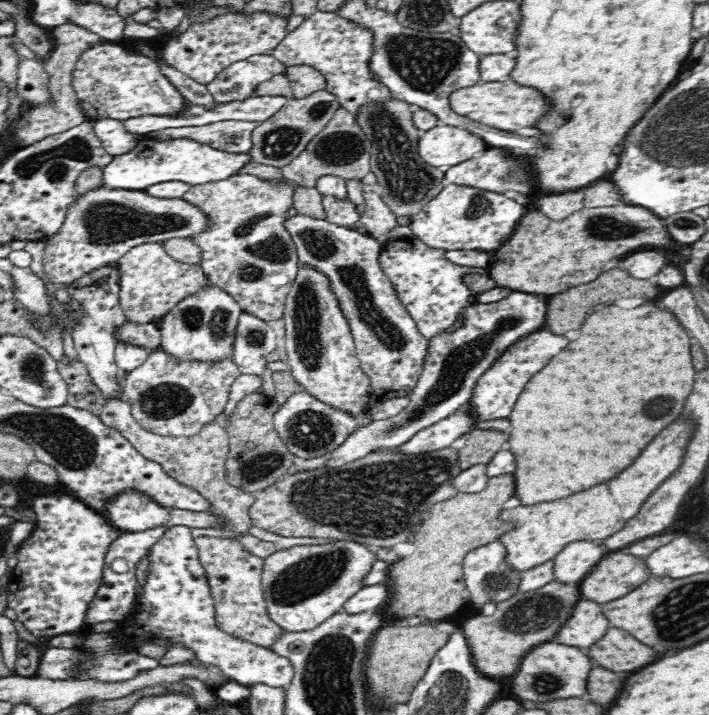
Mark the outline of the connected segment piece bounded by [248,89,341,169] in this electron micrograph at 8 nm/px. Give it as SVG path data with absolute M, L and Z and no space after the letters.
M326 89L310 93L306 98L288 98L286 104L265 122L258 124L252 132L252 149L248 152L251 161L282 169L291 164L306 149L306 146L334 118L336 110L341 107L338 97Z

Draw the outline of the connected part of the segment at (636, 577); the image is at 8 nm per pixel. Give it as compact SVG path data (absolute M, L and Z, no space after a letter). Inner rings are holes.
M610 551L580 582L581 598L600 606L622 598L650 578L644 560L627 551Z

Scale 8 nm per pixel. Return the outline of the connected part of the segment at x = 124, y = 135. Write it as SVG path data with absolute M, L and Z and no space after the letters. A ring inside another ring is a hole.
M102 118L96 121L94 131L101 141L102 148L112 157L128 154L143 138L143 136L128 133L124 122L114 118Z

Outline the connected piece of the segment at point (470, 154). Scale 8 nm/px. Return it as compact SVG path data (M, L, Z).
M438 124L422 132L418 153L426 163L440 166L456 166L460 162L480 157L489 146L468 130Z

